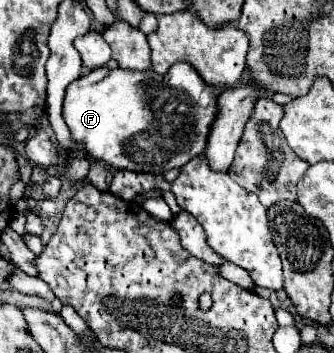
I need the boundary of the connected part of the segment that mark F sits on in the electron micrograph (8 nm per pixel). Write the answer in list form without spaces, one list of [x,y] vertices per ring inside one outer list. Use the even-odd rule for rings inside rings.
[[[177,62],[163,76],[153,70],[137,72],[137,70],[123,70],[123,68],[117,68],[117,70],[99,68],[99,70],[91,70],[85,76],[79,76],[73,84],[69,84],[65,102],[63,102],[63,120],[67,128],[71,130],[73,140],[83,146],[87,158],[101,160],[119,170],[163,174],[171,168],[181,168],[183,164],[187,164],[191,158],[199,156],[205,150],[209,124],[213,124],[213,112],[217,106],[215,96],[207,92],[215,92],[215,88],[207,86],[201,80],[201,76],[195,72],[195,68],[189,66],[187,62]],[[201,92],[205,94],[203,112],[199,112],[197,108],[197,98],[201,96]],[[157,120],[159,120],[159,132],[157,132],[159,138],[157,134],[151,134],[155,130],[153,122],[157,124]]]

